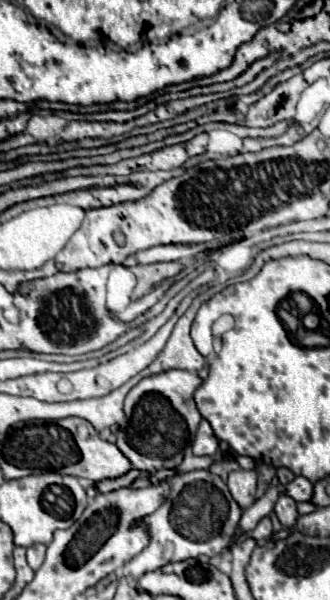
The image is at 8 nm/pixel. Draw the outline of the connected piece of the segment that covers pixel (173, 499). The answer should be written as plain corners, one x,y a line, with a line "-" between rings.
192,470
166,478
166,482
170,484
168,498
156,512
140,520
148,530
150,542
138,556
124,564
122,574
128,580
138,580
142,574
158,570
168,562
182,562
188,558
198,558
200,554
216,556
228,546
236,532
242,510
230,496
228,486
220,476
208,470

